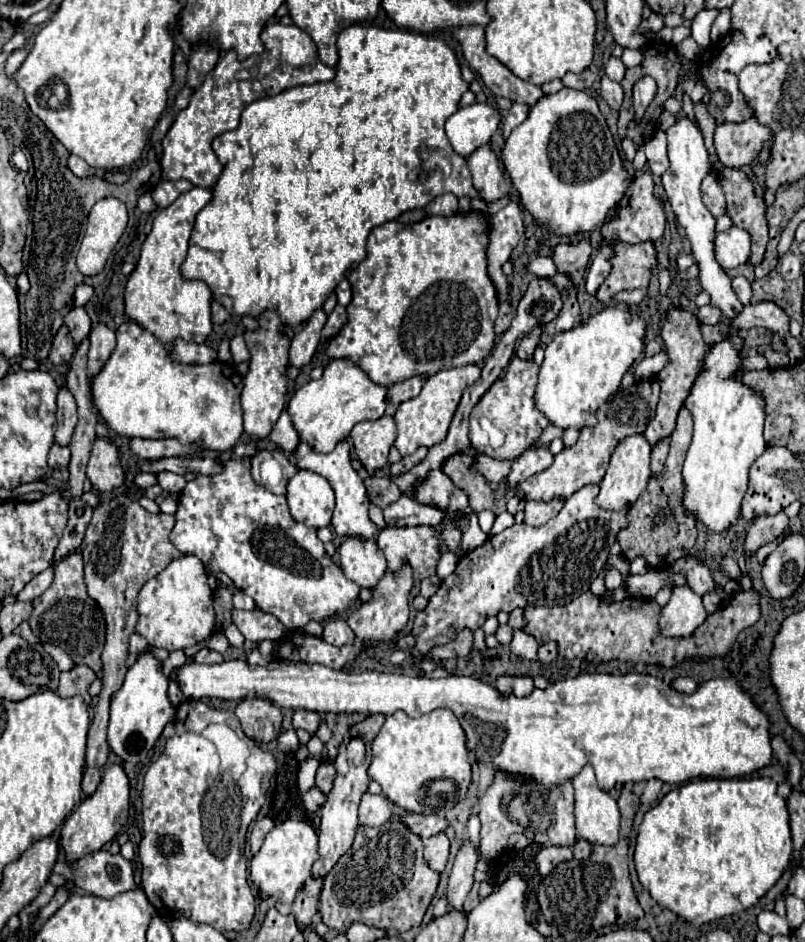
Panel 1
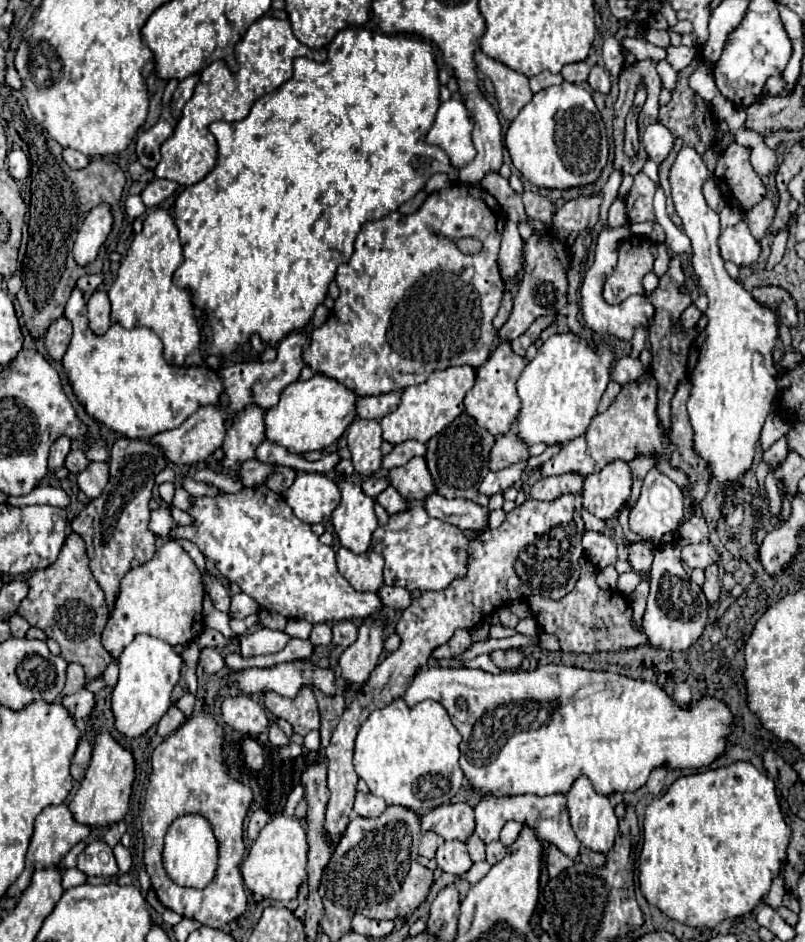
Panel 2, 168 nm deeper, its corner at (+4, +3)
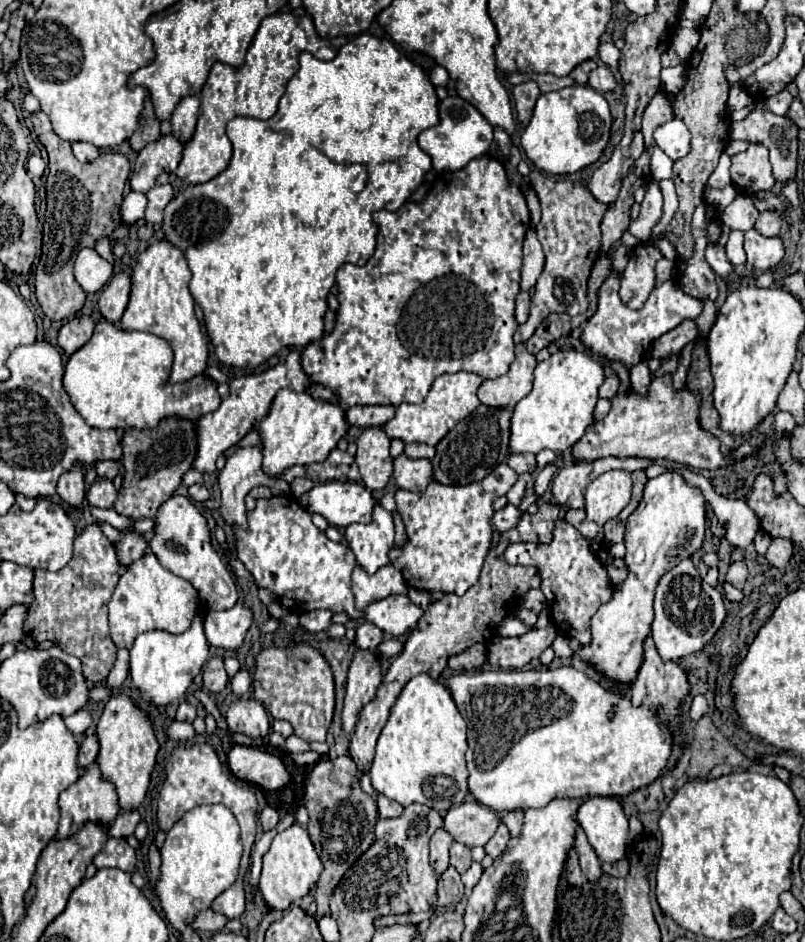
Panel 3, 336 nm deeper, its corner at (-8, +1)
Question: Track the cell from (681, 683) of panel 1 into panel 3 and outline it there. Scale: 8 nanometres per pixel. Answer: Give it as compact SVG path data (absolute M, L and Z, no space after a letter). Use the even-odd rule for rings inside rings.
M694 696L692 706L690 706L690 718L692 720L700 720L706 714L706 698L704 696Z

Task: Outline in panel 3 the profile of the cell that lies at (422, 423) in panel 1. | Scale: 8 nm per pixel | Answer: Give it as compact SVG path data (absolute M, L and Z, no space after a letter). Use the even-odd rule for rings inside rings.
M472 372L442 374L432 382L430 392L422 404L400 404L396 408L394 418L388 420L382 428L390 438L398 438L402 442L424 442L428 446L436 446L460 420L464 420L468 414L472 414L480 406L480 400L476 396L480 384L482 384L482 378Z

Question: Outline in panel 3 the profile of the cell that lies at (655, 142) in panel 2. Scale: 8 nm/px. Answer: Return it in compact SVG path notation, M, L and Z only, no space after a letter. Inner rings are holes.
M672 118L670 122L658 126L654 140L656 146L662 148L672 160L678 160L690 152L690 130L680 118Z

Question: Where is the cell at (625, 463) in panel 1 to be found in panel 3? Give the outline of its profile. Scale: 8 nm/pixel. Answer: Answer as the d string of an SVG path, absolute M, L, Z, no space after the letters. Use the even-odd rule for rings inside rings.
M610 470L598 476L584 494L586 518L602 526L604 522L616 518L628 504L632 492L630 474L624 470Z

